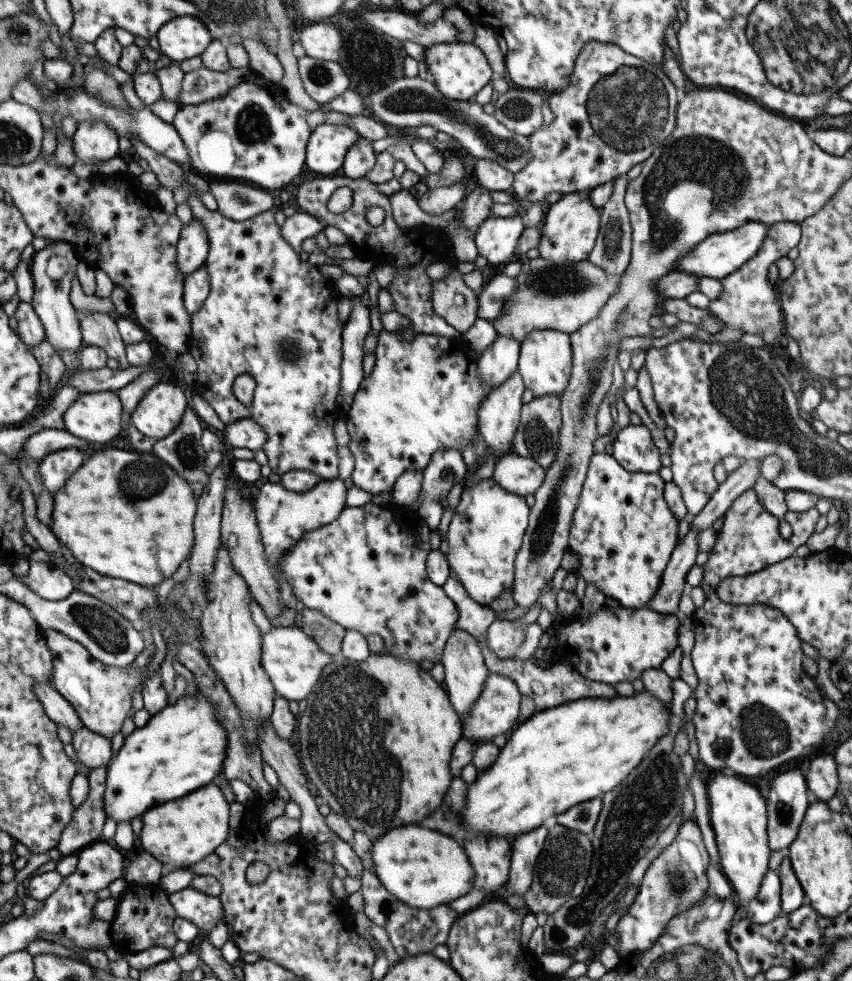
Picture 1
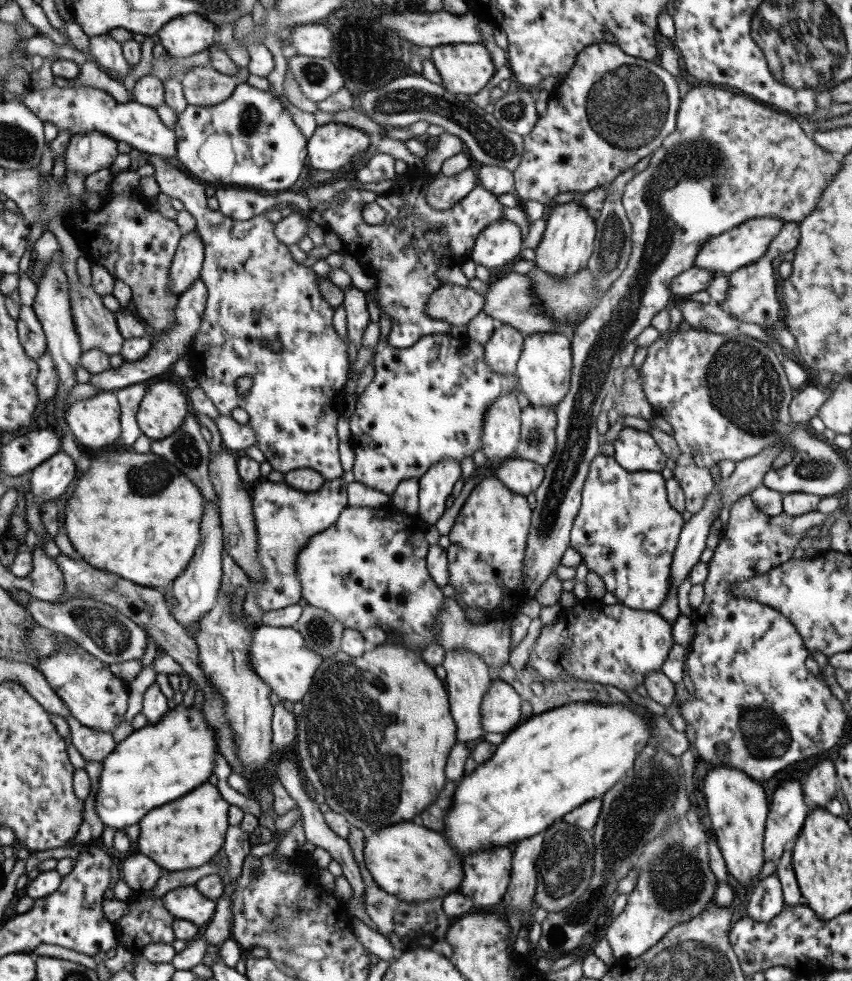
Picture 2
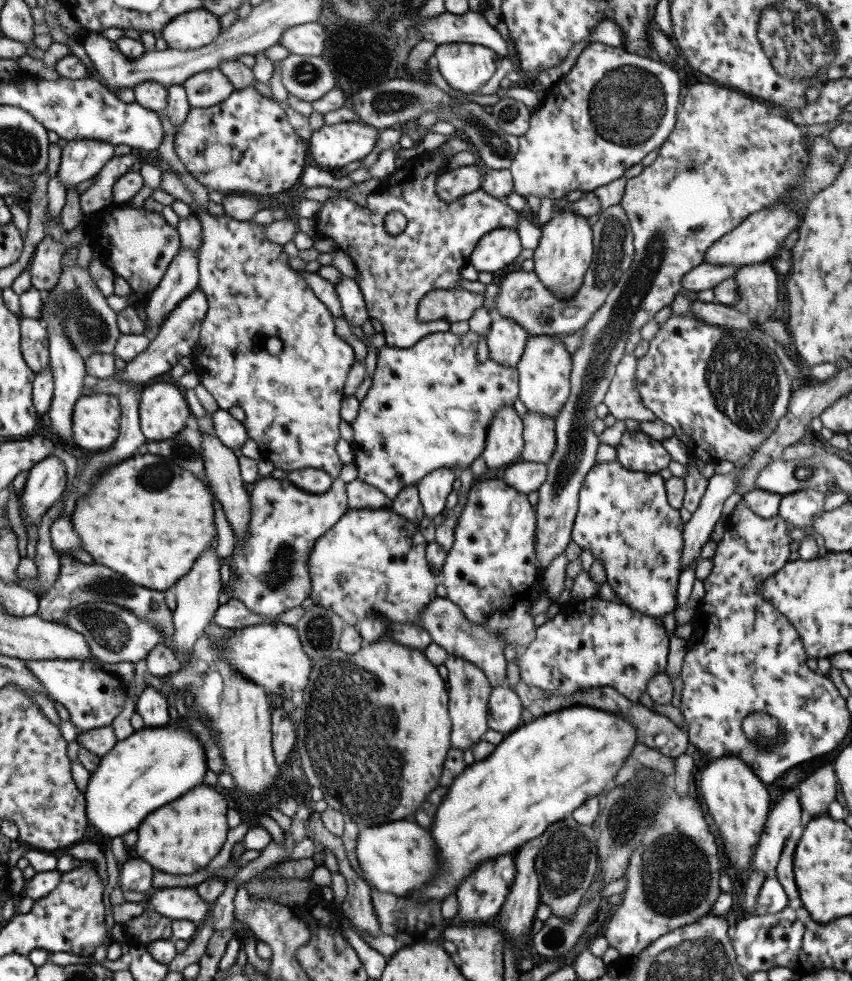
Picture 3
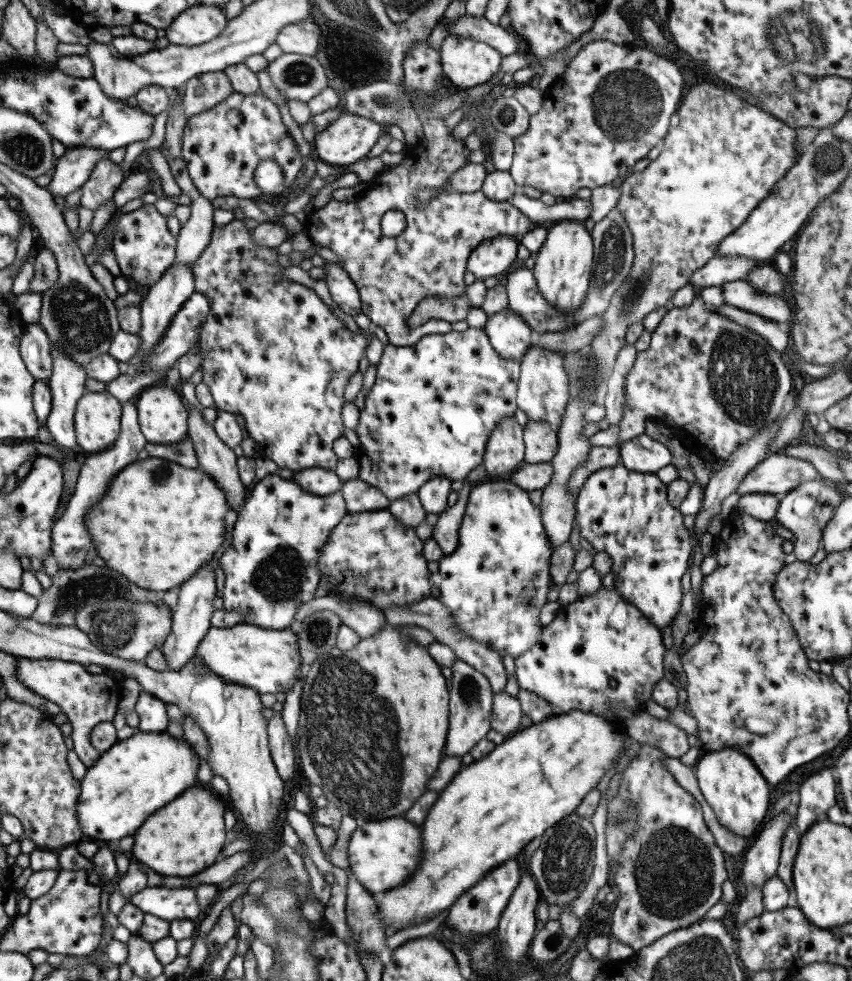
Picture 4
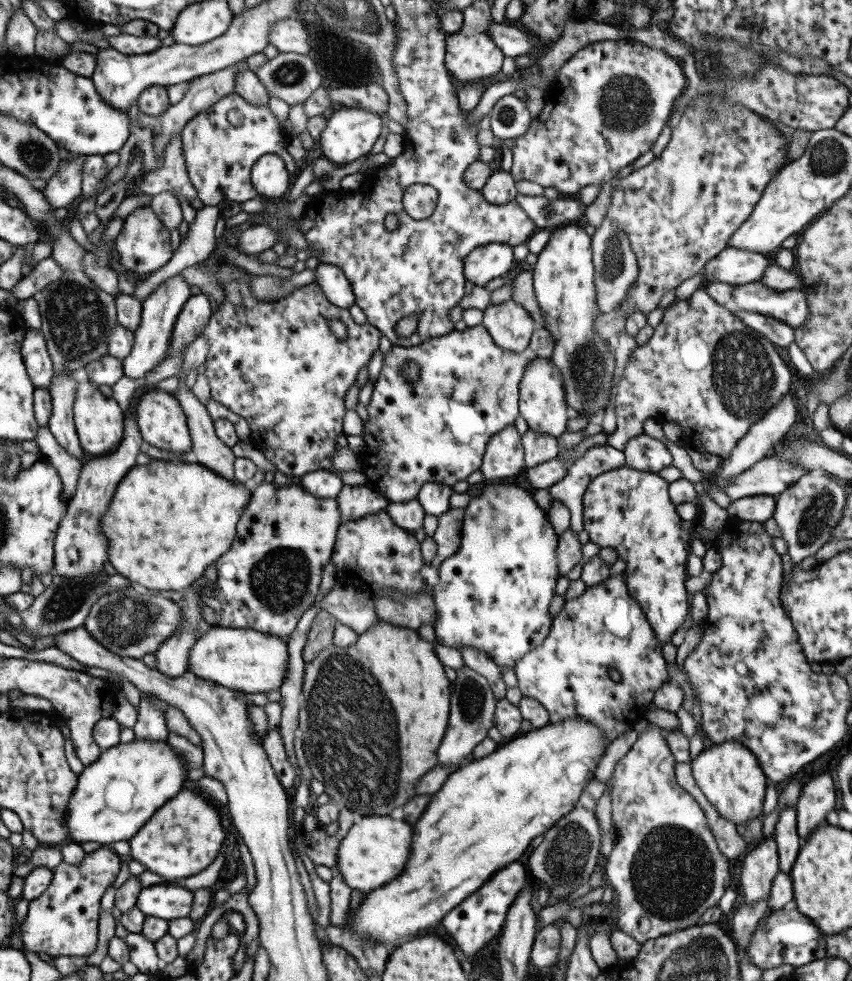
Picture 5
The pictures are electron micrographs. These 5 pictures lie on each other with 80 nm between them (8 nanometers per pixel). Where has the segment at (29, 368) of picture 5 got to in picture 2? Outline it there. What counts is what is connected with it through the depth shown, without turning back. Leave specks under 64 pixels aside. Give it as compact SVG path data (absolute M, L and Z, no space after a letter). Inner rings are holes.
M20 305L16 333L27 357L35 361L46 351L44 332L30 306Z

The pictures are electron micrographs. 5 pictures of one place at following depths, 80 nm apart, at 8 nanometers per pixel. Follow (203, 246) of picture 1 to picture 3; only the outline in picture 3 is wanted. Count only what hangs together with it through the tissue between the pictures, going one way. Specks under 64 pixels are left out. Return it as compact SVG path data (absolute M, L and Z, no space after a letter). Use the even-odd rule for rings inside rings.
M179 248L167 265L161 282L147 295L145 334L152 337L164 318L198 283L198 251Z

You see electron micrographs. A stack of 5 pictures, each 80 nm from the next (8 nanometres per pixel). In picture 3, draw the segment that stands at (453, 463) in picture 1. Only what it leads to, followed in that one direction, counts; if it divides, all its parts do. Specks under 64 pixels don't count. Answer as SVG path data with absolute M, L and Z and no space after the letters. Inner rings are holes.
M441 468L429 472L427 476L417 482L418 499L422 506L424 516L432 518L446 513L448 498L452 493L451 484L455 481L457 473L449 468Z

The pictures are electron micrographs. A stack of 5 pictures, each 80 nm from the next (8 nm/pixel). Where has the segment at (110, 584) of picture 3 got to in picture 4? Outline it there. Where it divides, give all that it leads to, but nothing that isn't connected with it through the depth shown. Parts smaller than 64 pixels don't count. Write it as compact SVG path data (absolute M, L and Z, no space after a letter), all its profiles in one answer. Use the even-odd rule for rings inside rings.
M91 564L71 570L58 569L50 579L51 585L42 591L38 597L35 610L28 616L39 624L53 626L73 625L74 616L78 608L101 603L102 601L115 600L116 598L131 602L162 604L161 599L157 595L151 595L148 590L139 588L133 582L129 582L124 576L107 566L96 567Z

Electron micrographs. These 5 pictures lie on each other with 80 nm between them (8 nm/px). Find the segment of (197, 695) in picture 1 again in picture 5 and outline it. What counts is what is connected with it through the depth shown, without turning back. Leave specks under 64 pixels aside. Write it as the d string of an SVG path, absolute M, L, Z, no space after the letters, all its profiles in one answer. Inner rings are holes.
M133 739L101 751L99 758L78 774L64 816L69 842L98 842L103 846L129 840L151 814L173 798L185 782L187 762L167 741Z

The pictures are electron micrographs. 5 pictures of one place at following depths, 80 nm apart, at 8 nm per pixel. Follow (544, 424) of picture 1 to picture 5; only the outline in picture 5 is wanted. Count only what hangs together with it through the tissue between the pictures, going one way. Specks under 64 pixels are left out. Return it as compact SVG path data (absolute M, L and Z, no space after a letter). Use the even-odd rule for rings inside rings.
M527 430L520 436L520 442L524 452L524 469L539 466L558 456L557 442L553 436Z

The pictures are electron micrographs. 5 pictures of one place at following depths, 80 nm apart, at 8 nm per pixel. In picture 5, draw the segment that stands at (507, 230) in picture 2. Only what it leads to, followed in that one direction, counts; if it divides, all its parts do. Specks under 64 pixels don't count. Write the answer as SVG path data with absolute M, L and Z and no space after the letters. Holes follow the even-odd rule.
M490 242L476 246L464 258L464 278L478 288L484 287L489 280L505 274L513 261L513 247L508 244Z

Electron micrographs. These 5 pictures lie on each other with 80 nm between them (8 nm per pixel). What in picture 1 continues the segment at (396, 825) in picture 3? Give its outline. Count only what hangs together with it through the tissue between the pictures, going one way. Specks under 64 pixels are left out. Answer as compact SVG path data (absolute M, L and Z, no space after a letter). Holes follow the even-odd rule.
M399 826L371 839L371 860L384 890L409 907L433 909L471 891L474 870L463 848L447 836L421 826Z

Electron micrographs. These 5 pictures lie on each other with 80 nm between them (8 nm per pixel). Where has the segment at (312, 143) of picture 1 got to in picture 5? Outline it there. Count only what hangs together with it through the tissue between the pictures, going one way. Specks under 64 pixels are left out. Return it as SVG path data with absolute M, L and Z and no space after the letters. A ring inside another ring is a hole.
M336 106L331 109L325 128L317 138L321 156L336 164L346 164L369 153L373 142L379 138L381 117L374 112L350 106Z

